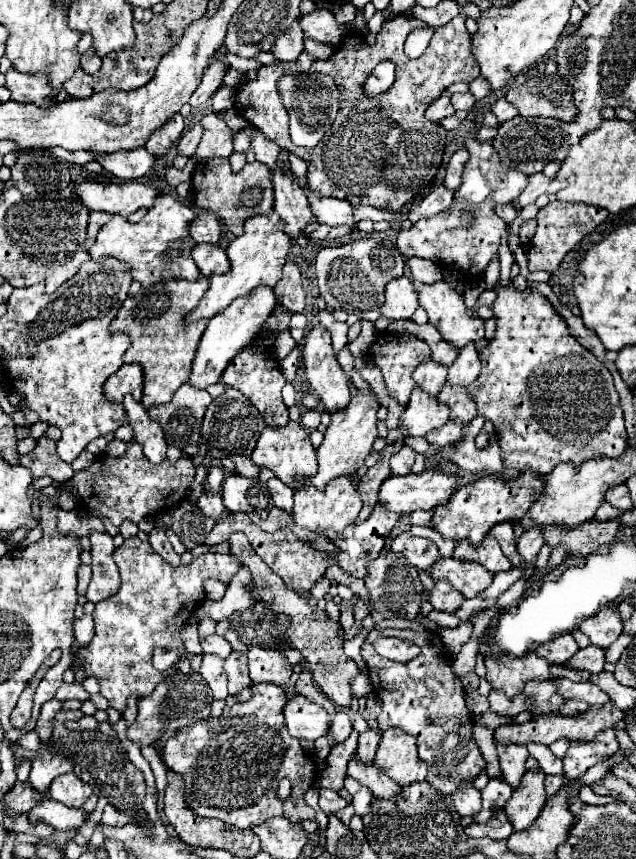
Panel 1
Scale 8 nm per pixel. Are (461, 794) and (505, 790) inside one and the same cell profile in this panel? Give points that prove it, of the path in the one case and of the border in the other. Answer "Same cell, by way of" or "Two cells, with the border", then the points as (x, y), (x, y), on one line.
Two cells, with the border (460, 818), (469, 817), (473, 820), (479, 814), (479, 811), (482, 807), (482, 797), (480, 792)

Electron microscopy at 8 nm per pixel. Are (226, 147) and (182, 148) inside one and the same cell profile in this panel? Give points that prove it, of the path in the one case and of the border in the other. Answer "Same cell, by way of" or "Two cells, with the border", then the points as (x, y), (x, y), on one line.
Two cells, with the border (193, 159), (193, 155), (201, 142), (201, 137), (203, 137), (203, 127), (199, 123)

